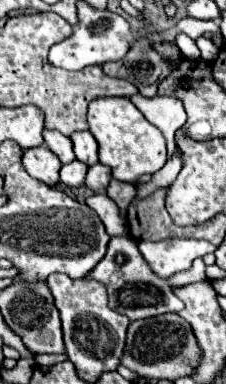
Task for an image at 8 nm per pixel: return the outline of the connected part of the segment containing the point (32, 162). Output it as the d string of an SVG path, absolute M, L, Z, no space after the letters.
M47 146L27 150L23 154L23 166L29 172L29 176L45 182L47 186L55 186L59 182L61 162Z

